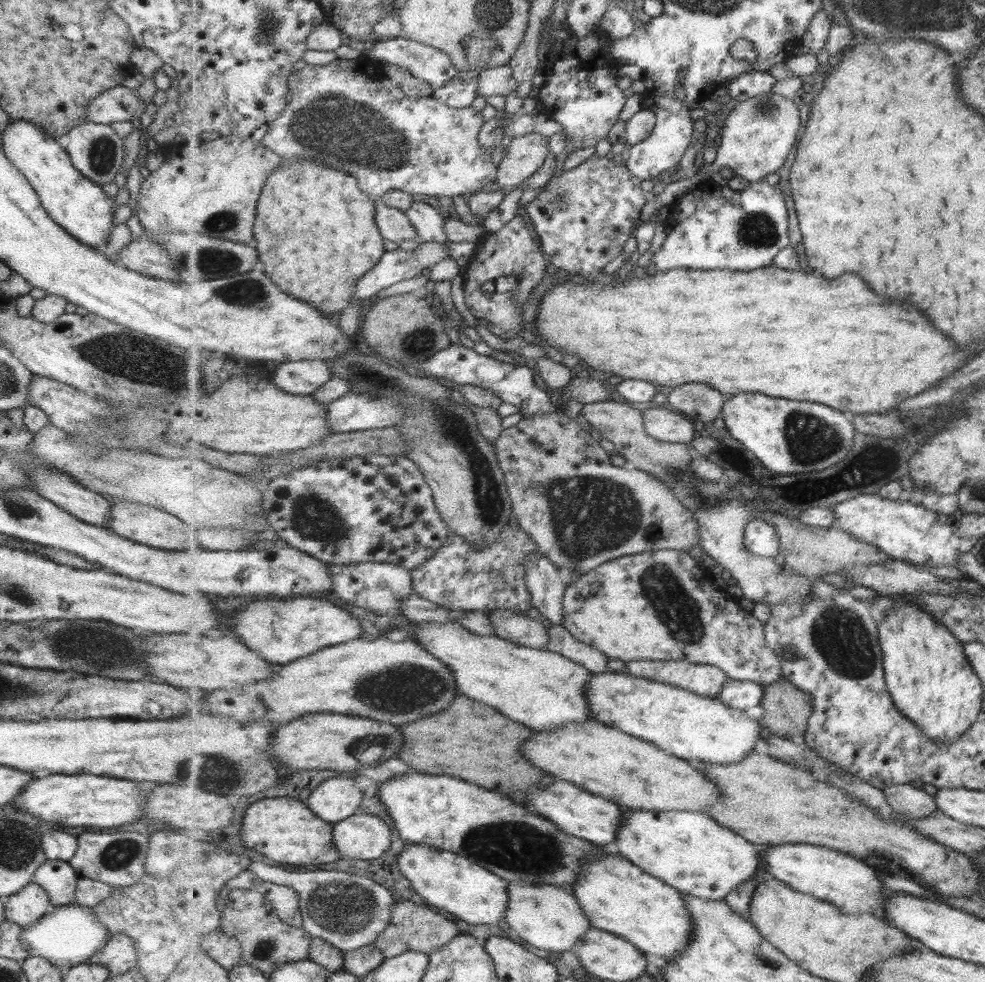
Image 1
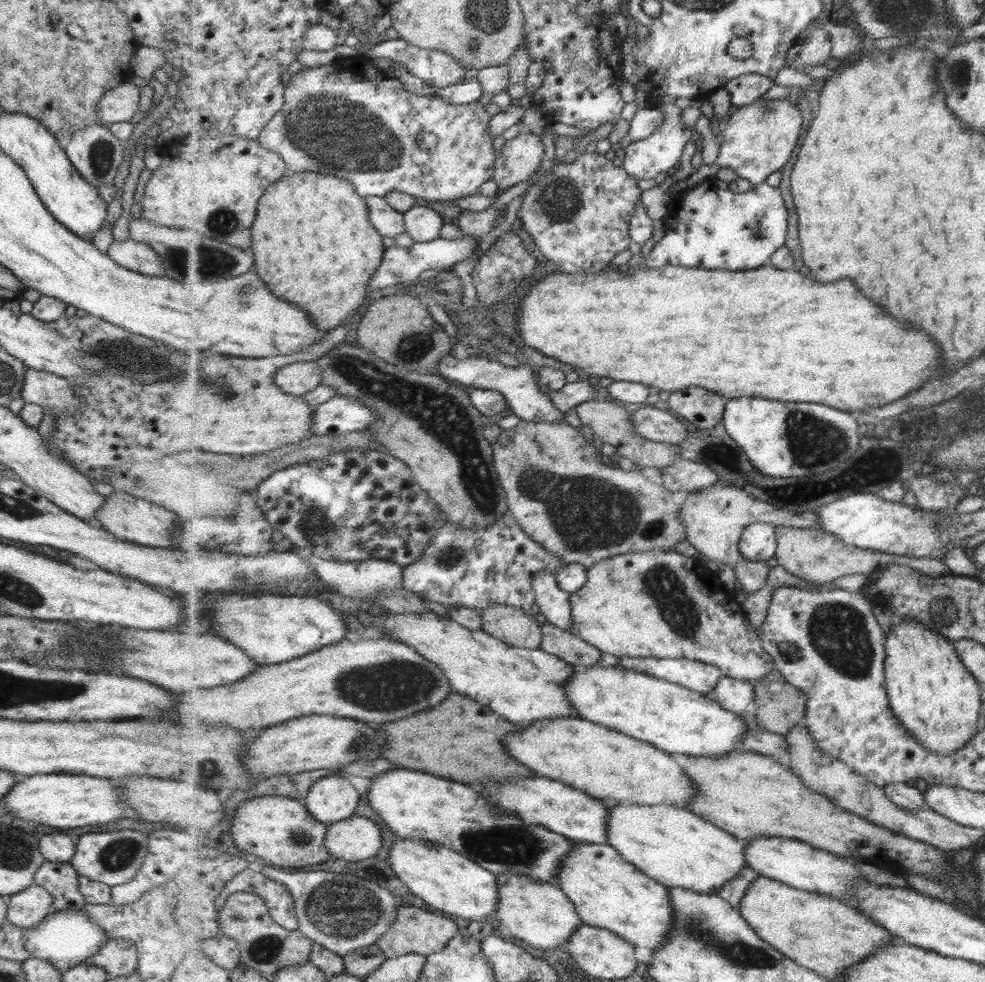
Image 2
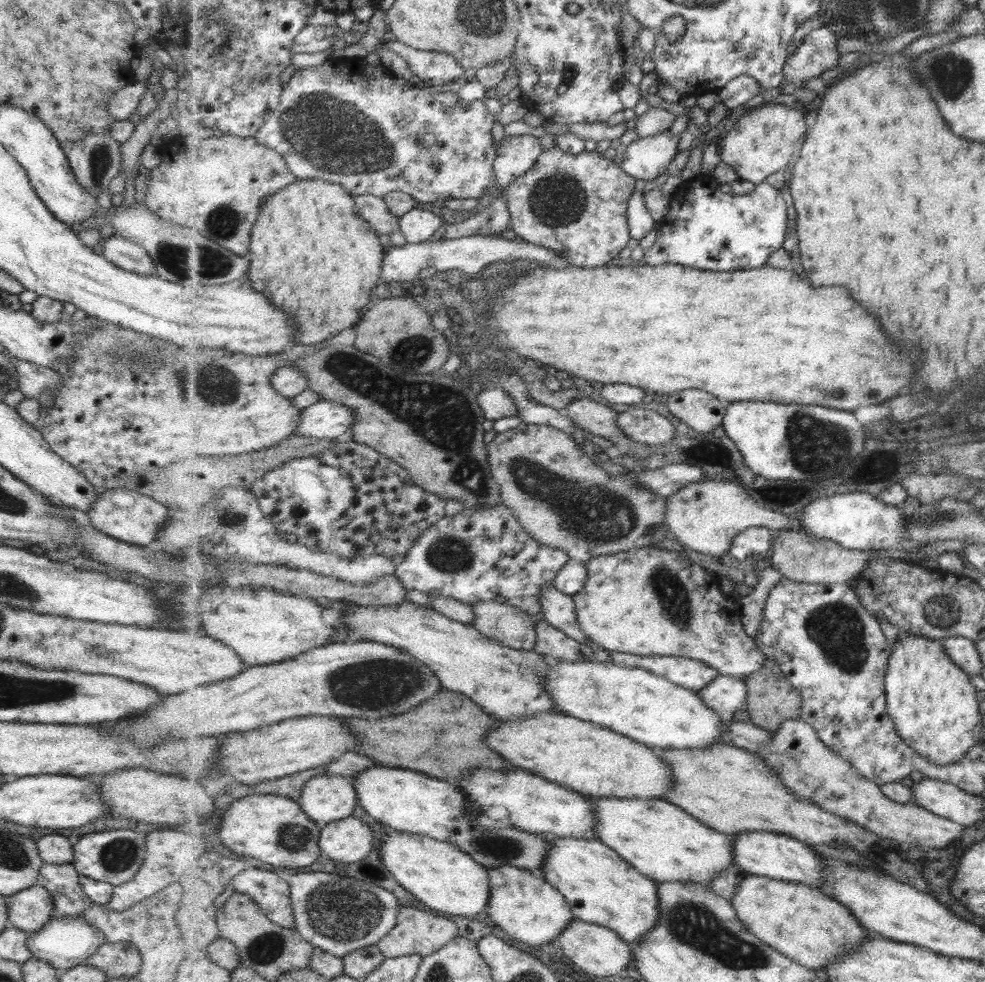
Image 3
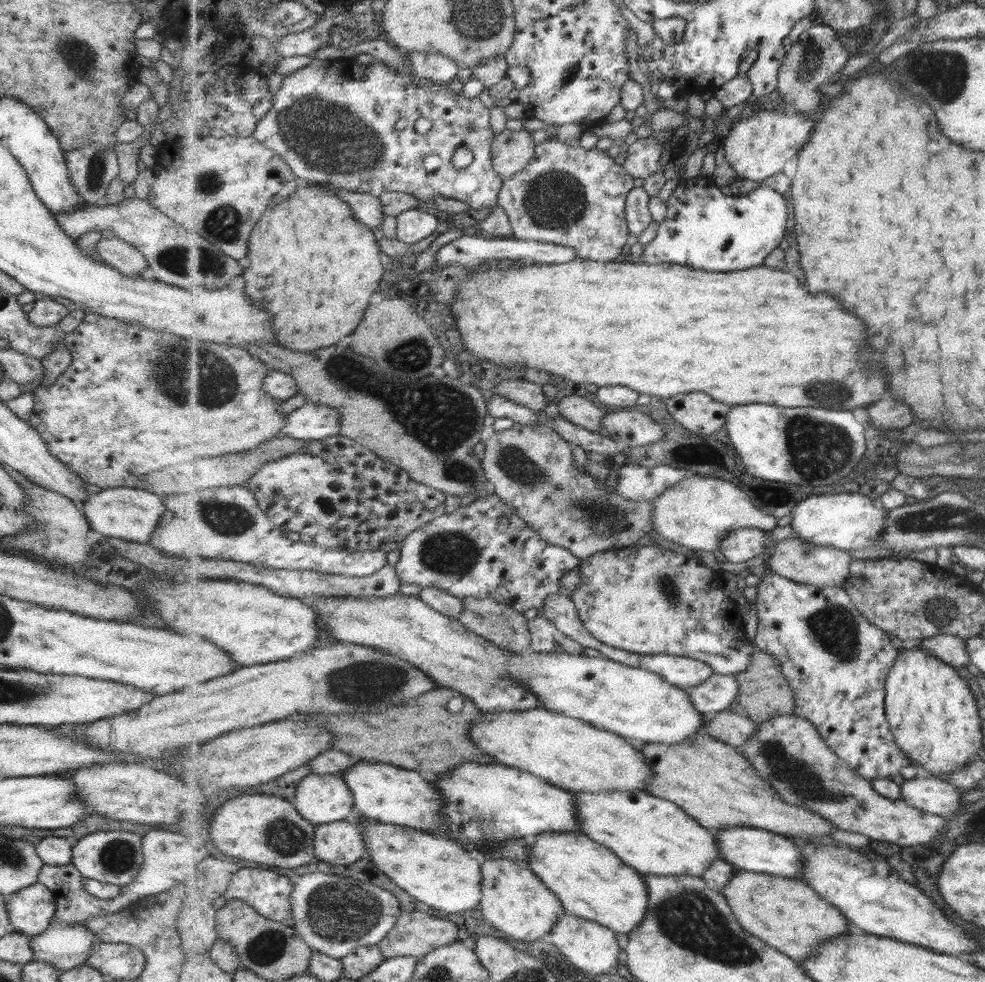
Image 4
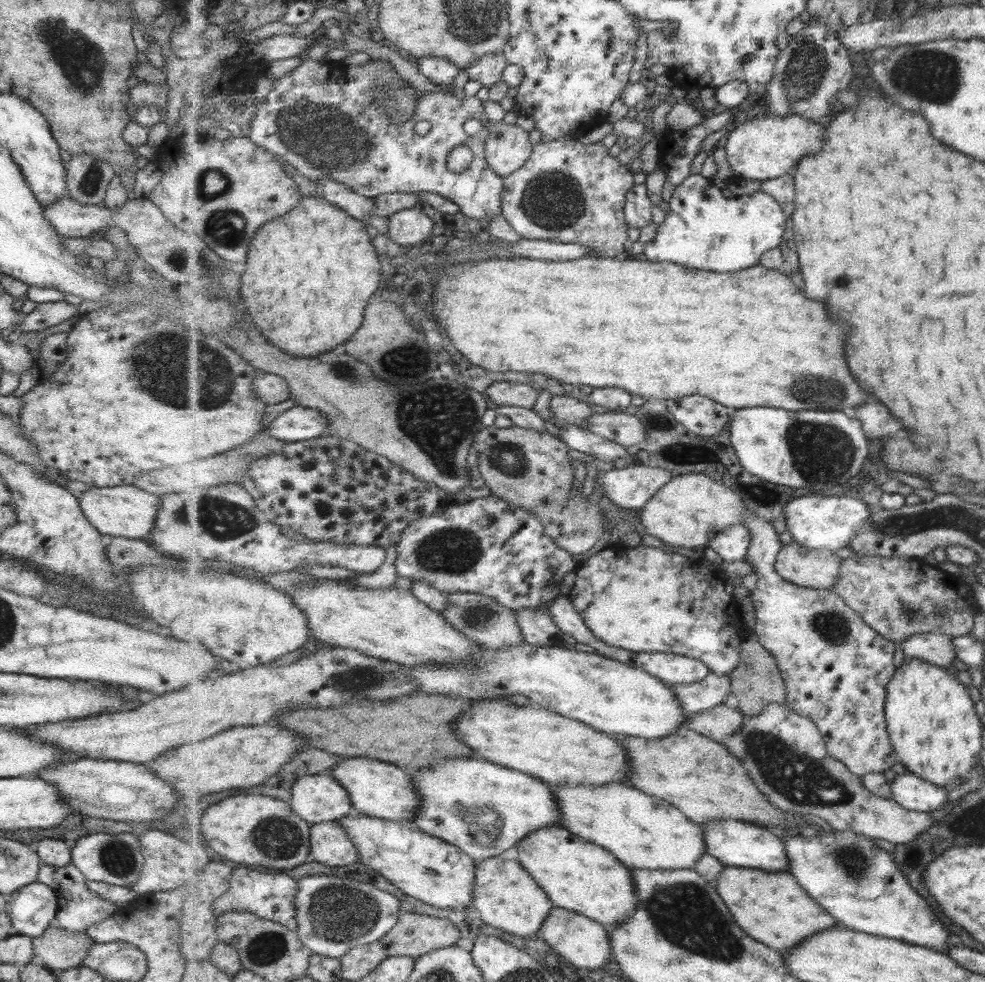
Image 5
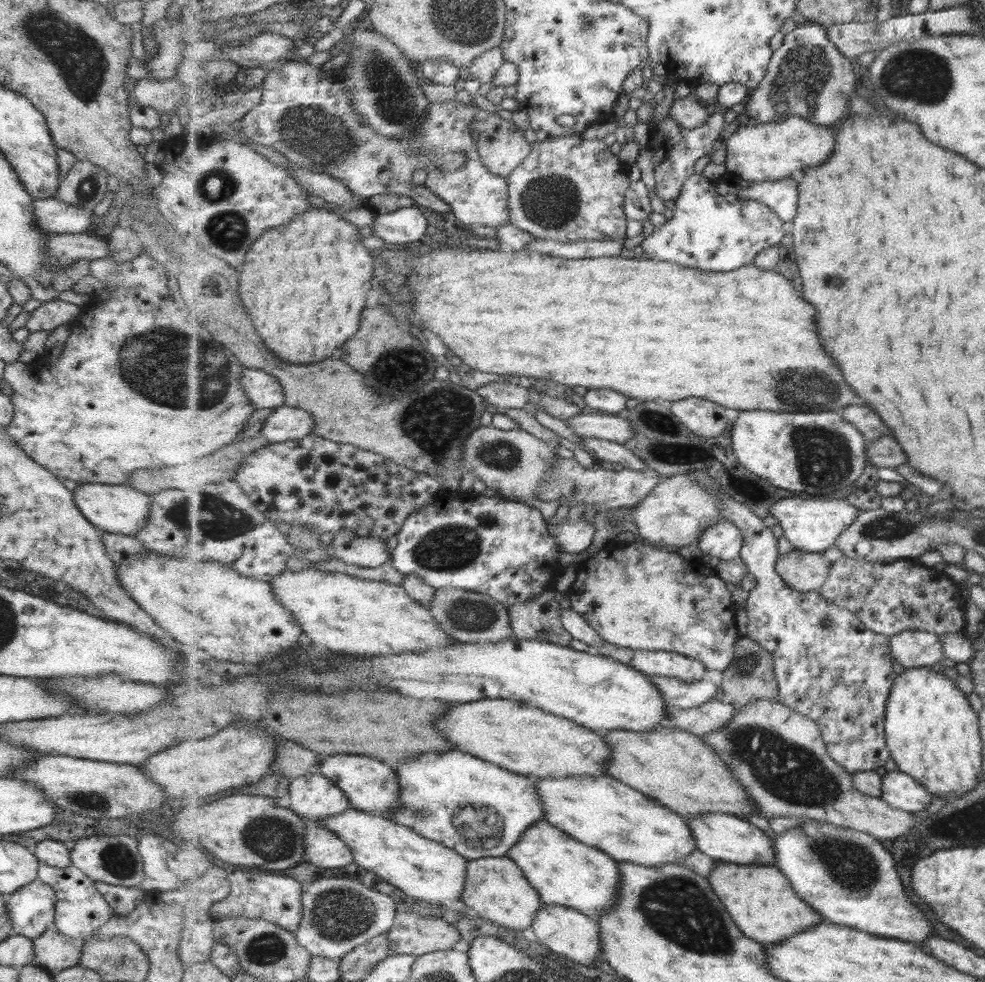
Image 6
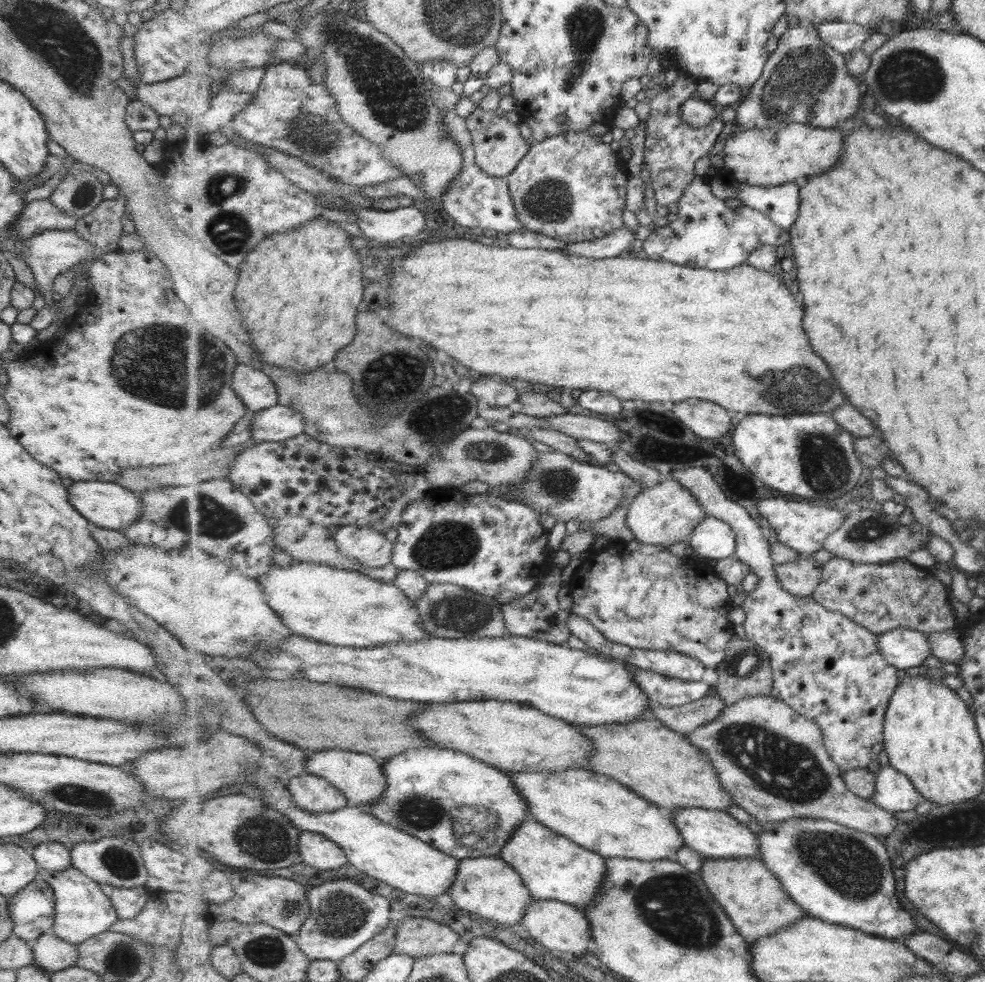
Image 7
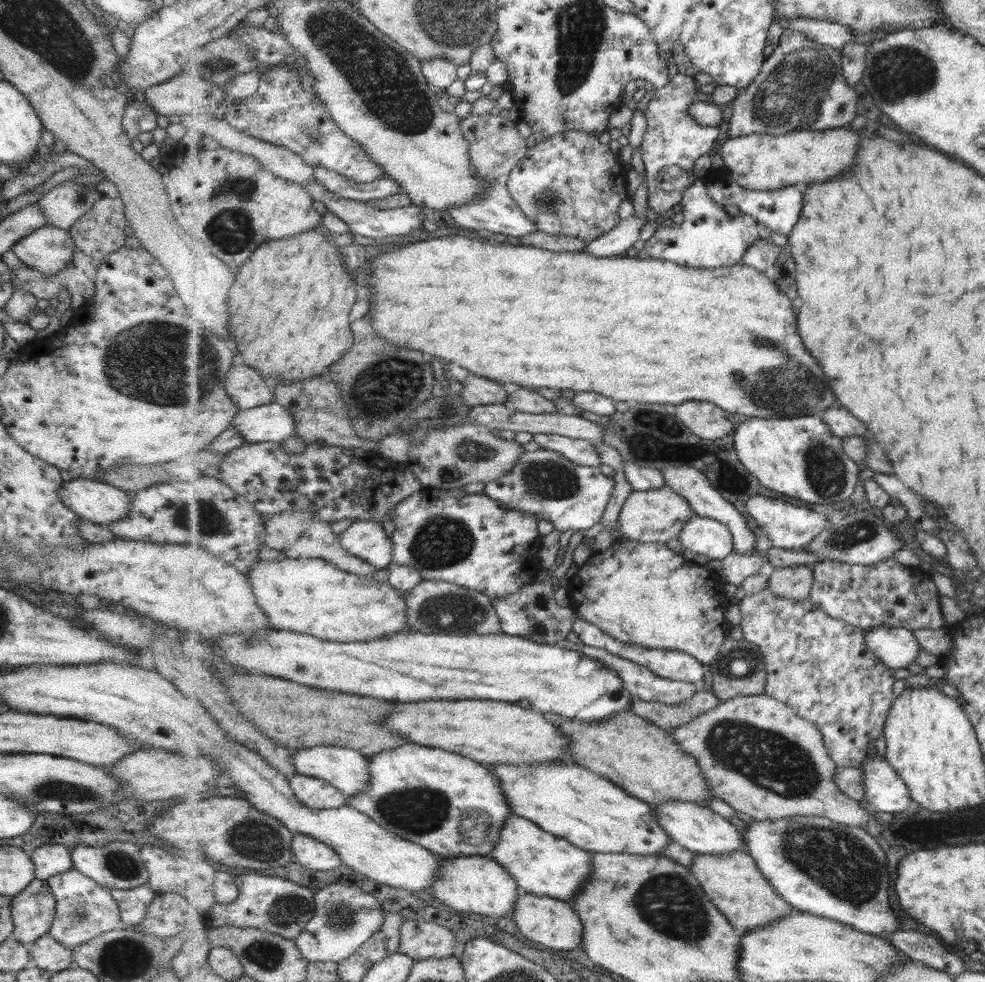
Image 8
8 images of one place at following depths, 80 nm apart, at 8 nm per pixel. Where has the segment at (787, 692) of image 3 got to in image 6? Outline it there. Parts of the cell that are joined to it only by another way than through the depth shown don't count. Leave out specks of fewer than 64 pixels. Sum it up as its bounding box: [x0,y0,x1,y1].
[719,637,779,710]

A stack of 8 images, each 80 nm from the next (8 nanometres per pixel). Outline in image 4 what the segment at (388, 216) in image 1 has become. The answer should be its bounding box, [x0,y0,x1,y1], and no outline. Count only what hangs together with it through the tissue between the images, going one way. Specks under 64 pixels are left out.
[333,187,387,229]

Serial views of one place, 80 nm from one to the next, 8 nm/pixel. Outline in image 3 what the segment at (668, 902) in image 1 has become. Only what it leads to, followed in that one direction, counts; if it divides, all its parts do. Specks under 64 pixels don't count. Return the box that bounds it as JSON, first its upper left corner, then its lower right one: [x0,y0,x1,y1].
[542,833,662,943]

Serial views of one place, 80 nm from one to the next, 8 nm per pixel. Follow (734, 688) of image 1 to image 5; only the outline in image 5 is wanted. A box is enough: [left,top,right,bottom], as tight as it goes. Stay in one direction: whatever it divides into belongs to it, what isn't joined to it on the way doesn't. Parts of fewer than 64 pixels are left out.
[666,672,732,713]

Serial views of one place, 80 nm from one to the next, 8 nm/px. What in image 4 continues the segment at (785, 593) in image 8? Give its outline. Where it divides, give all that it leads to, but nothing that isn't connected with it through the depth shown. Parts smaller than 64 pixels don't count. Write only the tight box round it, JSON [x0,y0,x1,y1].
[768,535,853,586]

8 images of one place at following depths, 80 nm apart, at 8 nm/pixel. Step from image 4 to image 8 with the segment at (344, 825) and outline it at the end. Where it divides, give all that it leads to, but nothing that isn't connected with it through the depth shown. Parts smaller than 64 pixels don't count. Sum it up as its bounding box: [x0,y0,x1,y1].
[292,833,344,870]

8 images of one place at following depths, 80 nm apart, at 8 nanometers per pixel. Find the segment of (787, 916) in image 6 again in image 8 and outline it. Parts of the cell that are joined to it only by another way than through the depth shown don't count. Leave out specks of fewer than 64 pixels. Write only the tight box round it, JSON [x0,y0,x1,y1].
[689,851,796,935]

